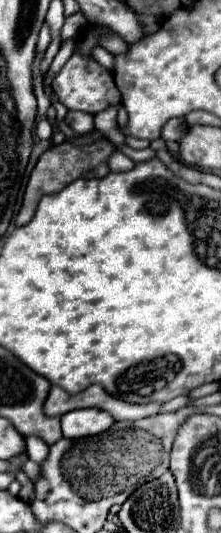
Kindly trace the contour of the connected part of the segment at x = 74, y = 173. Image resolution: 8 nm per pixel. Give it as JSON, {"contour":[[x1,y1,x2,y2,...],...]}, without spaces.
{"contour":[[108,140,90,144,90,146,84,146,84,148,74,148,70,142,62,142,62,144,52,146,50,150,46,150,40,156,38,164,34,166,34,170,30,174,26,194,24,194,24,202,22,202,22,208,20,208,18,216,16,216,16,226,24,226,24,224,28,224,32,220,32,216,34,216,32,210,36,210,42,196,56,194,64,186,68,186,70,182,74,182,78,178,102,178,102,176,106,176,110,172,108,166,106,166,106,160,108,160,108,156,112,152,114,152,114,146]]}

